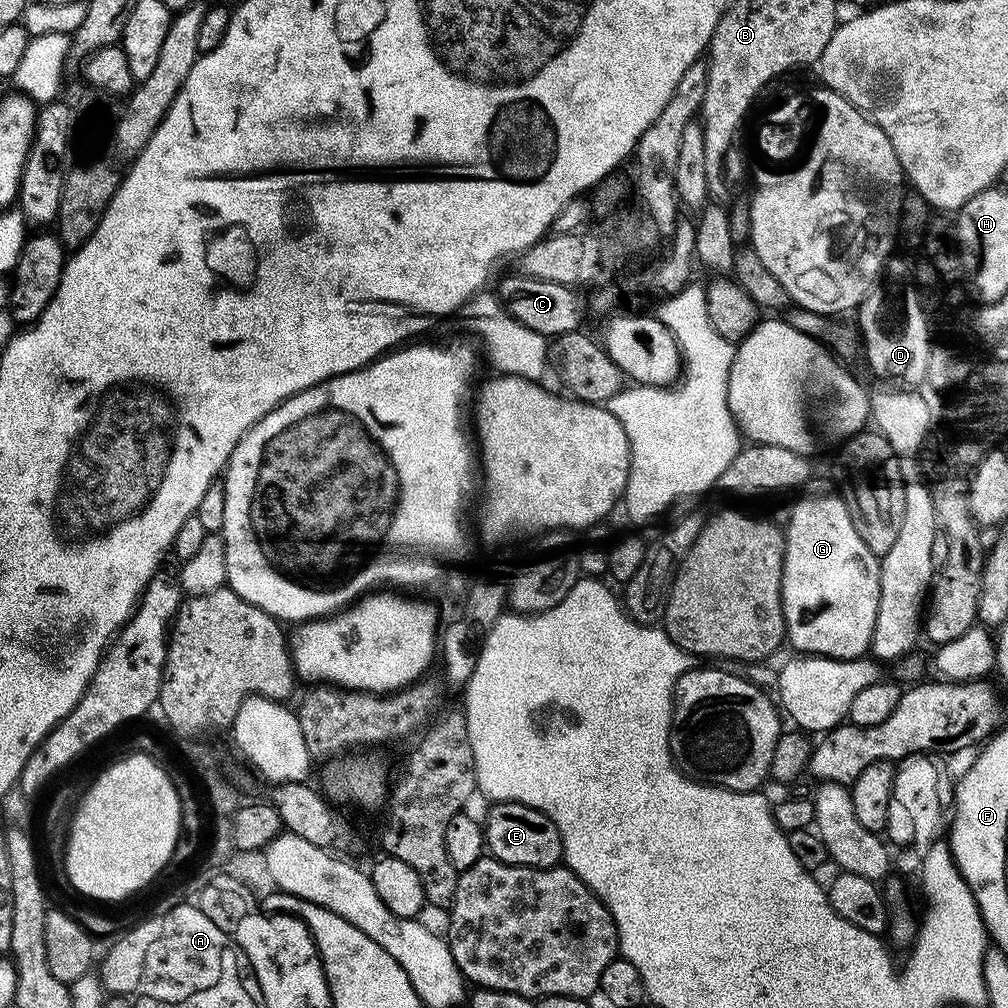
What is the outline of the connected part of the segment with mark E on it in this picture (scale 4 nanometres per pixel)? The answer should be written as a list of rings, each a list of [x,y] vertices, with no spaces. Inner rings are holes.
[[[502,800],[493,803],[488,810],[488,818],[482,824],[484,843],[493,860],[501,860],[503,864],[513,864],[523,868],[554,868],[564,859],[562,838],[546,818],[538,810],[525,804]]]

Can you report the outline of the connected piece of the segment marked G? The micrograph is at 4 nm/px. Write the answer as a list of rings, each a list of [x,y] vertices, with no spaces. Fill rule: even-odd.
[[[839,494],[833,496],[804,496],[795,501],[792,520],[786,525],[784,538],[784,573],[782,574],[782,606],[784,607],[784,627],[786,640],[793,644],[800,654],[809,656],[828,656],[831,660],[858,660],[871,649],[874,622],[878,618],[878,598],[880,597],[880,560],[862,542],[858,530],[854,526],[851,514],[844,504],[844,497]]]

